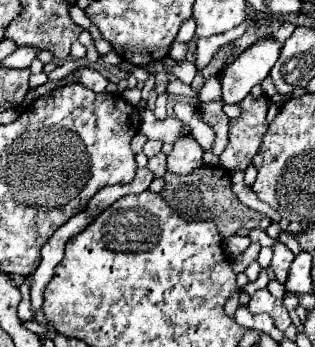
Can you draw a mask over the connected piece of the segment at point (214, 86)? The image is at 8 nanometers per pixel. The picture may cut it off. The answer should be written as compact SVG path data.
M212 76L204 83L200 90L199 98L202 103L218 100L221 98L221 85L217 76Z

